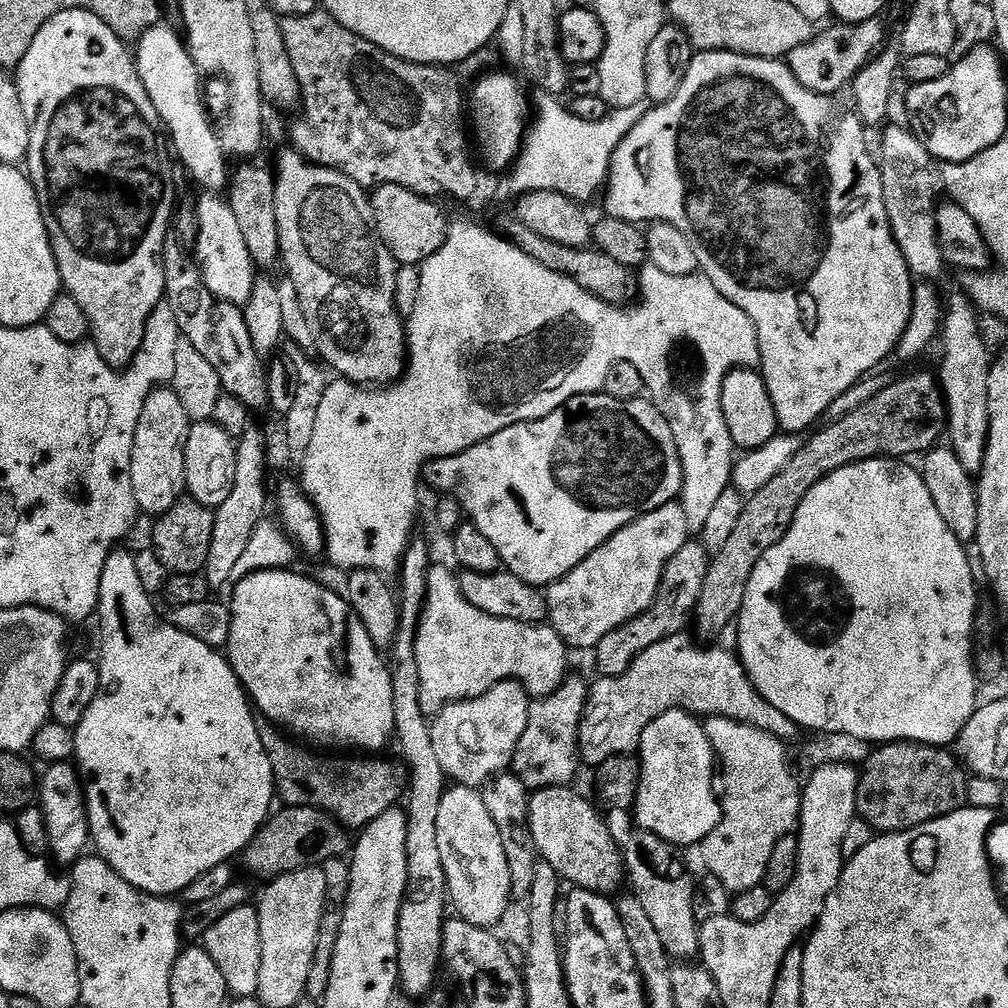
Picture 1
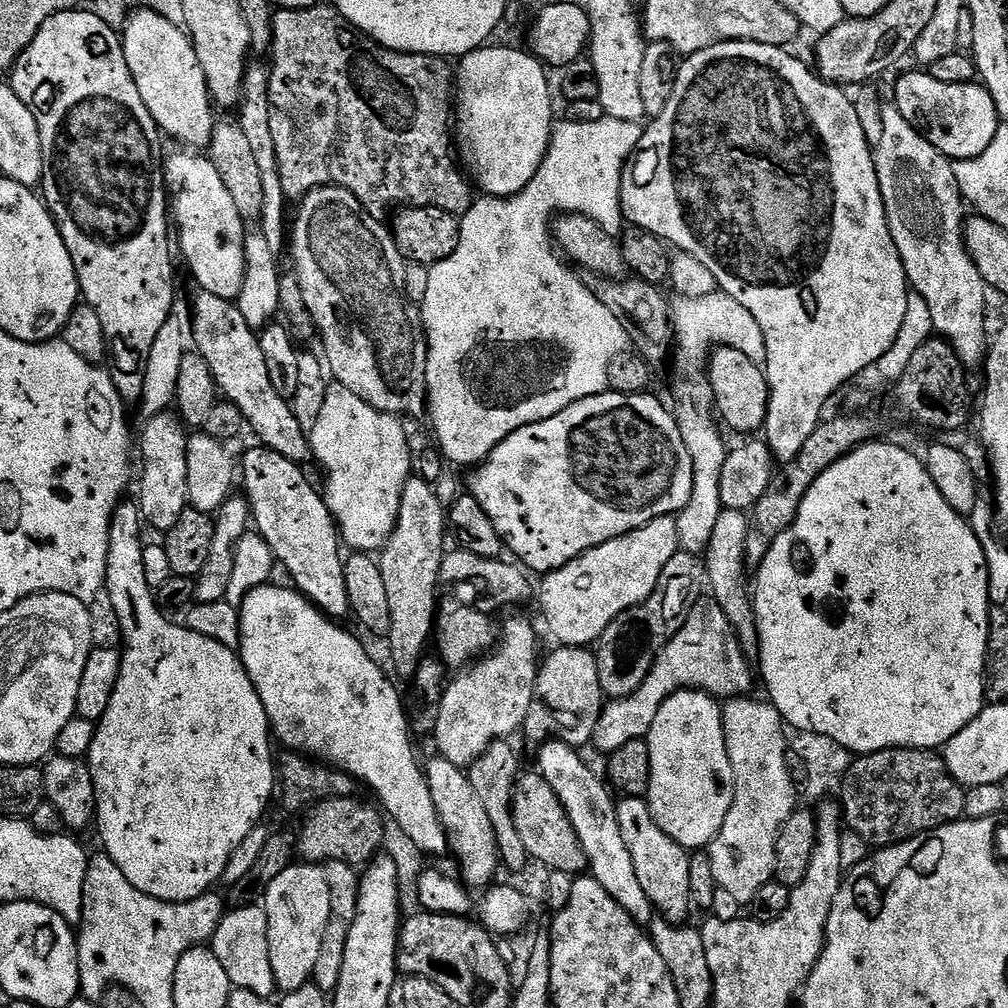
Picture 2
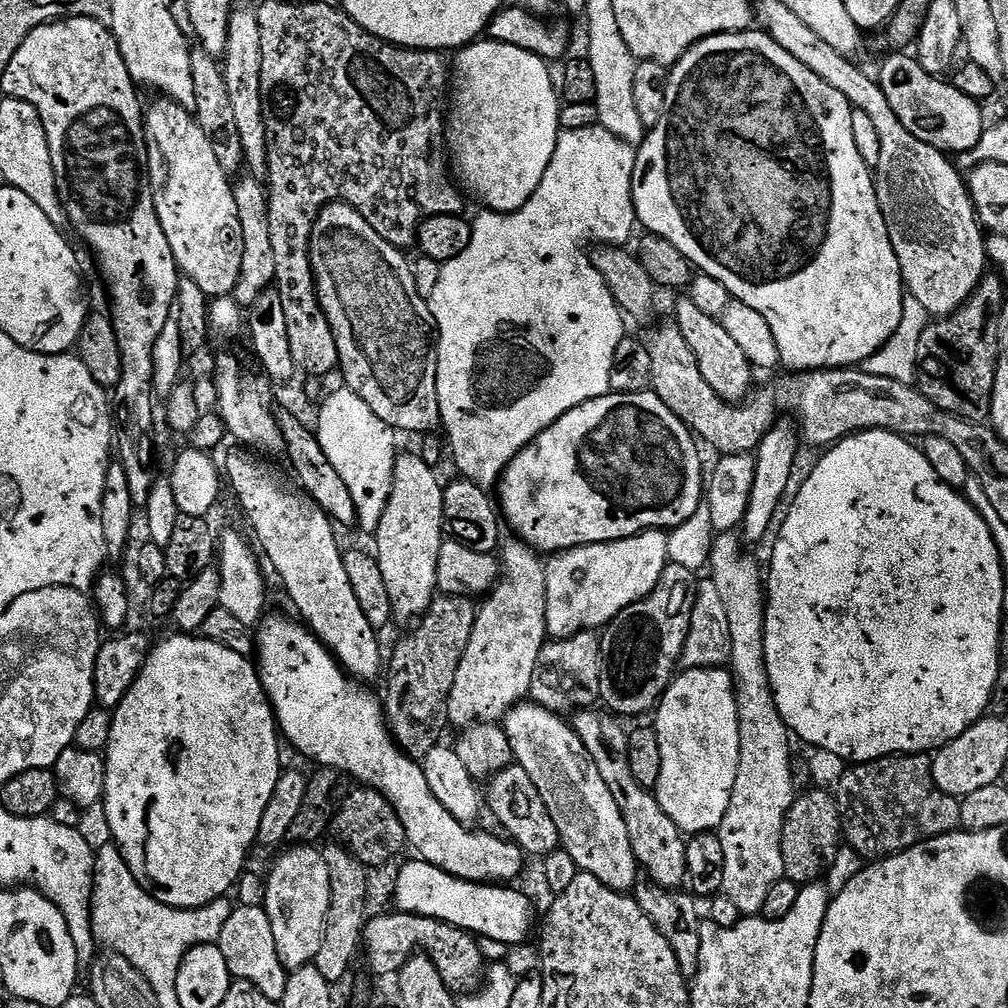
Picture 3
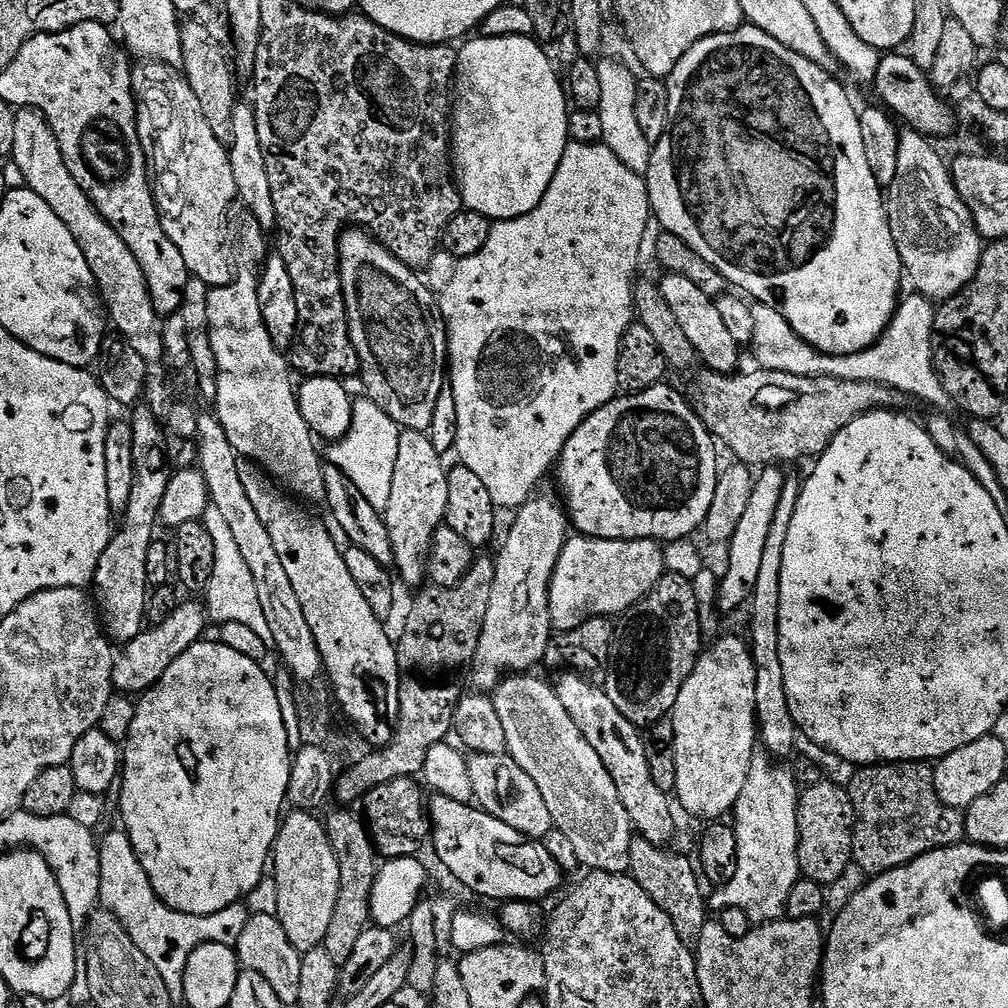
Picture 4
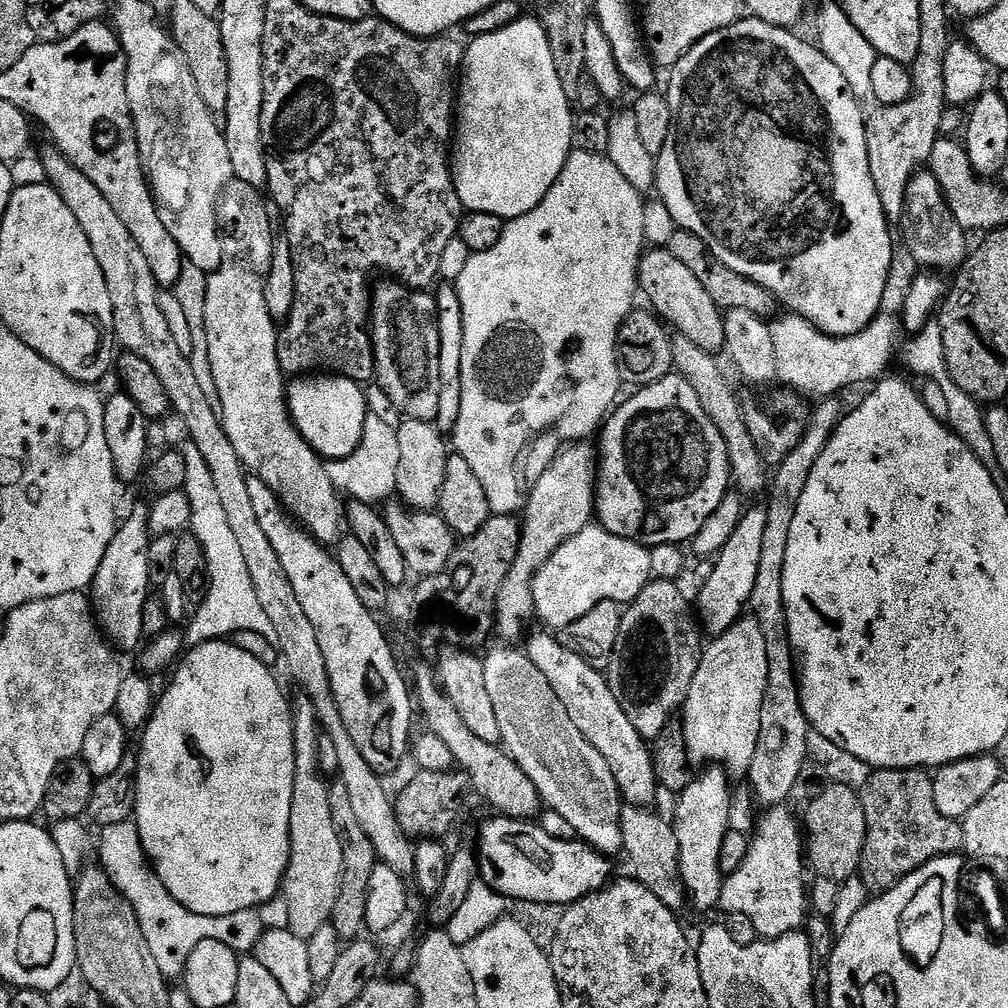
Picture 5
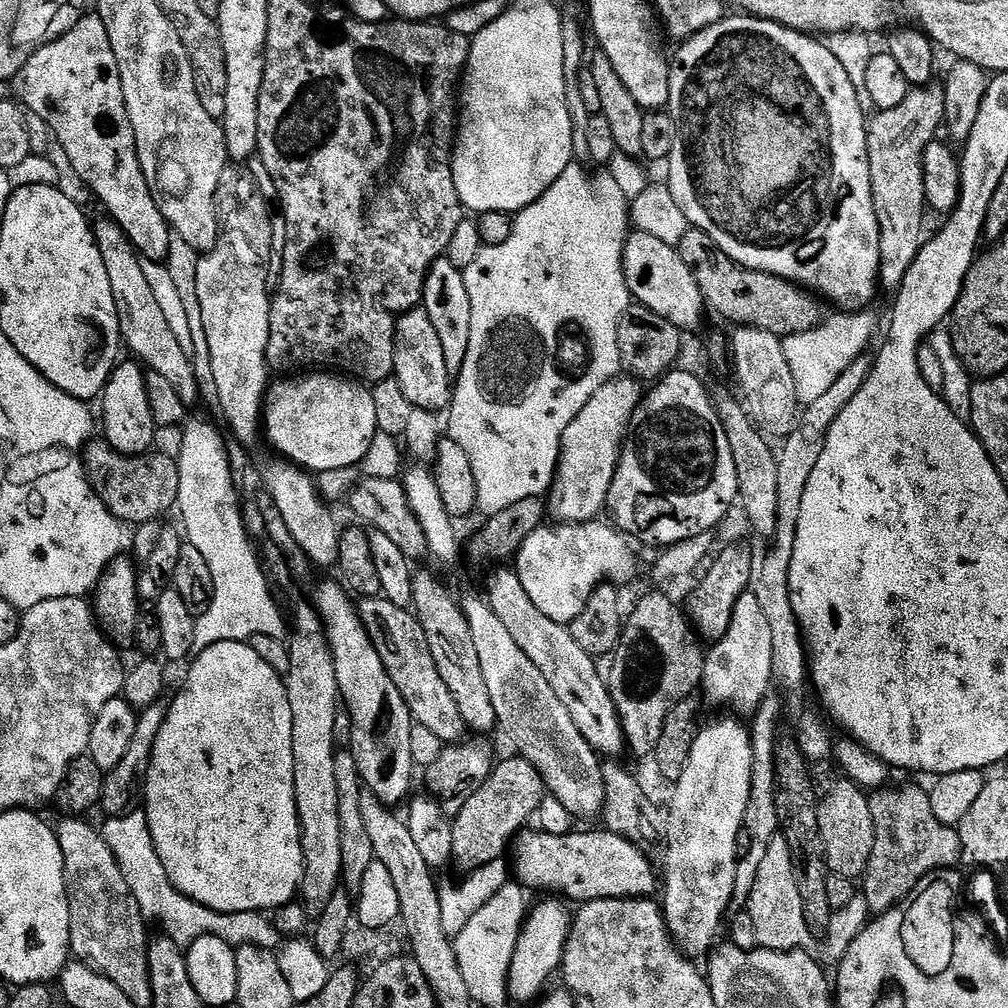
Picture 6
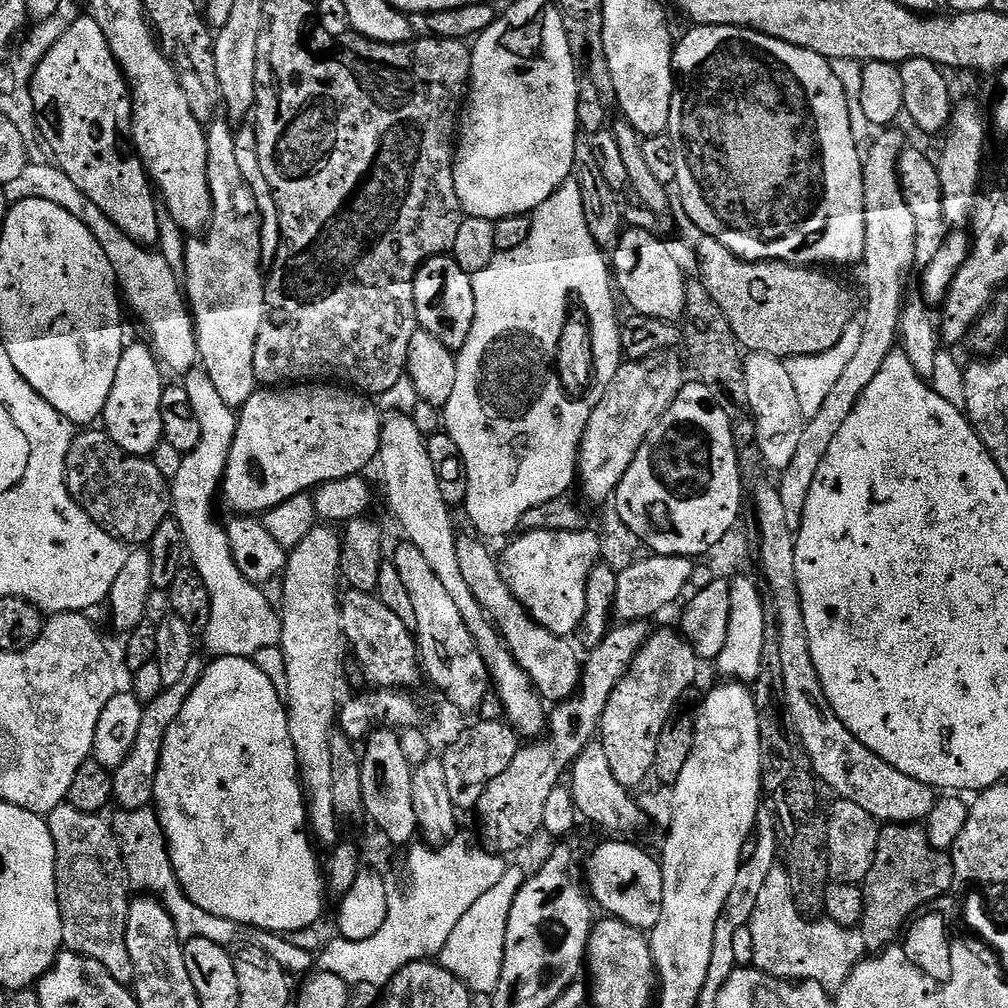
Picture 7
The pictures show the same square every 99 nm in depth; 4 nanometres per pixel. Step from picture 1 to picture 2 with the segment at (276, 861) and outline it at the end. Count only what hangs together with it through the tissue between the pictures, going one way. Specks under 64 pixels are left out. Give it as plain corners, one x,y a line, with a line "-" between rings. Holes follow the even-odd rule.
337,796
335,800
319,801
307,813
309,816
305,818
304,825
296,836
296,852
299,859
321,866
330,860
346,862
353,866
364,866
375,860
383,849
380,847
384,844
385,817
373,808
363,804
360,798
351,796

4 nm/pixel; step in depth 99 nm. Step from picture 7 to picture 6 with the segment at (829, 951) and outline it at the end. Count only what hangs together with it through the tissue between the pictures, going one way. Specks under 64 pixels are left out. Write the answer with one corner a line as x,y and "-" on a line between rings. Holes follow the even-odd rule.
778,834
758,866
758,878
754,882
750,911
754,918
754,930
758,935
758,946
776,952
809,949
814,937
808,930
802,912
802,899
795,884
795,870
792,868
790,846
783,834

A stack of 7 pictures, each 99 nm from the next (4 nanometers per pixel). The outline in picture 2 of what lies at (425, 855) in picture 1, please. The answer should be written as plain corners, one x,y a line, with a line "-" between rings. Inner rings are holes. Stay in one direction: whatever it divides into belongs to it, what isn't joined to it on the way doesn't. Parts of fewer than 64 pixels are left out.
412,476
403,487
400,509
394,530
385,542
378,556
383,584
386,585
387,601
390,602
390,628
386,641
390,644
394,658
394,670
397,677
415,677
420,669
421,660
425,659
424,647
430,644
434,636
434,625
438,615
436,587
441,587
440,567
446,555
444,548
444,530
446,534
446,510
435,496
433,485
420,477

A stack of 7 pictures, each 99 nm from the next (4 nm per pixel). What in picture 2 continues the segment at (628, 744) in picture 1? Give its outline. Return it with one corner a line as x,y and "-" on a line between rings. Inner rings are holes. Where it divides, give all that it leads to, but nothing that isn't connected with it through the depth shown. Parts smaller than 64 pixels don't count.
710,596
701,597
690,610
682,630
656,656
646,681
626,699
609,701
595,727
593,745
611,754
626,742
645,739
666,698
683,690
704,691
719,700
743,697
752,686
749,659
741,650
736,630
725,611

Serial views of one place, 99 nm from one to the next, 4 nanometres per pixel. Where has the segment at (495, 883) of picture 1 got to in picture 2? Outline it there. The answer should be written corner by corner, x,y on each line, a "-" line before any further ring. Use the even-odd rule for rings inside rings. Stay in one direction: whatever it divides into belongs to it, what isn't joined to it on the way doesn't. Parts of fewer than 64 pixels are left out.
435,759
426,764
426,775
430,798
434,798
436,813
440,815
444,832
448,836
451,855
456,855
456,860
460,863
459,875
469,889
487,889
495,881
492,879
496,876
496,867
499,869
502,864
500,851
496,848
496,835
490,822
490,814
486,814
486,809
482,807
482,798
478,798
474,786
470,786
467,771
454,766
454,762
449,760

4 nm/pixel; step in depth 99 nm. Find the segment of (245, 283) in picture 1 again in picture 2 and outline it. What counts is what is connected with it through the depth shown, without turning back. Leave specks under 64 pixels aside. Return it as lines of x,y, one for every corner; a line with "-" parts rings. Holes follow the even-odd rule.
196,150
180,151
184,152
176,152
173,156
171,153
164,161
164,182
169,193
174,194
170,200
170,216
175,231
176,228
180,231
179,255
180,252
184,255
199,287
234,302
240,296
242,278
246,274
246,222
242,214
238,214
238,205
230,190
226,190
226,182
222,182
222,174
214,170
207,155

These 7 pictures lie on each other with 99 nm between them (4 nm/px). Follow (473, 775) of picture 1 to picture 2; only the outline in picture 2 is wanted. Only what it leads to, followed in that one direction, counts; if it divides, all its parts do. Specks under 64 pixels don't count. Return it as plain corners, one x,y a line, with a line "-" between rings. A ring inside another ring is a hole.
524,616
510,617
504,629
499,629
495,647
464,671
468,670
447,681
436,710
434,729
436,748
440,751
437,753
462,769
467,769
495,740
508,740
520,727
525,727
536,698
538,671
536,632
531,622

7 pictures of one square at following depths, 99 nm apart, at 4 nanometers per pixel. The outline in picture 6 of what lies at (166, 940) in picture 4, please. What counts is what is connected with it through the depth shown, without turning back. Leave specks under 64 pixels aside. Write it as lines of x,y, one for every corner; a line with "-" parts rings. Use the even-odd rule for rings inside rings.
133,810
124,816
110,816
103,821
102,835
106,846
114,854
114,858
122,870
122,878
126,878
126,886
130,886
130,894
134,894
134,902
138,902
140,912
145,921
161,924
163,935
169,936
175,944
187,946
200,936
217,936
233,945
248,943
255,926
254,916
249,912
215,912
193,900
187,900
170,882
162,862
158,858
158,850
152,841
150,826
143,811

